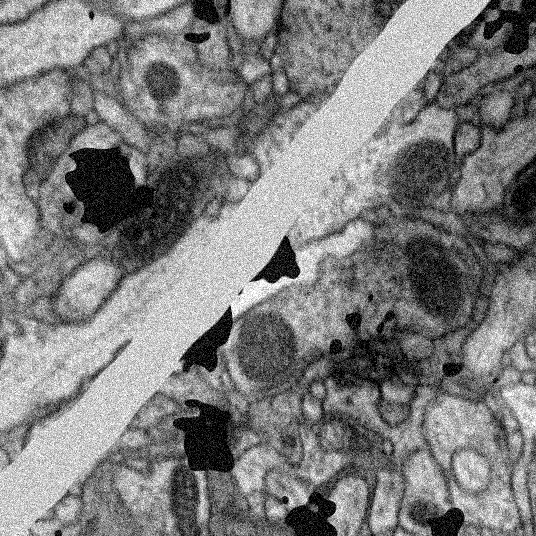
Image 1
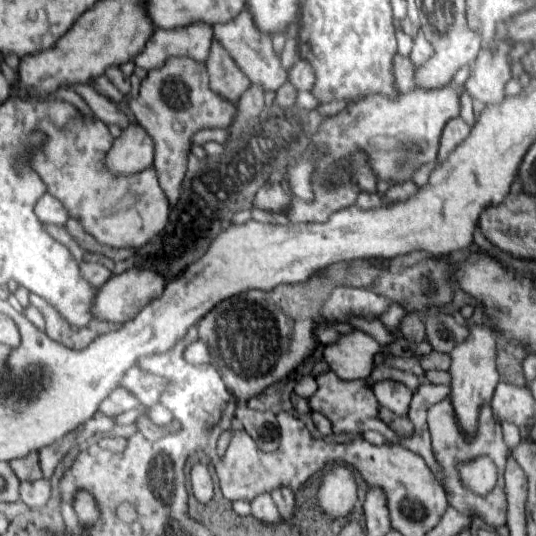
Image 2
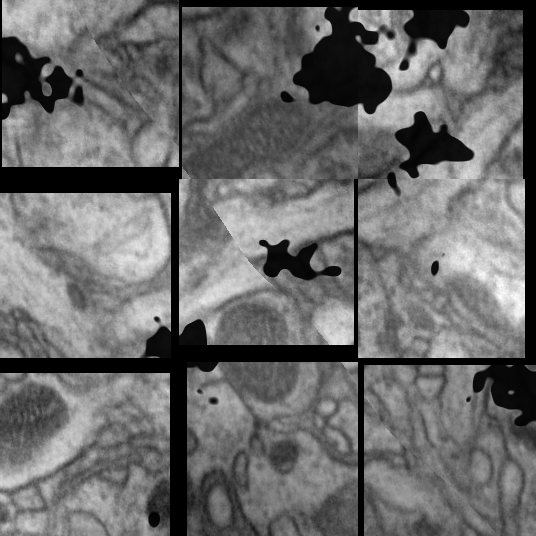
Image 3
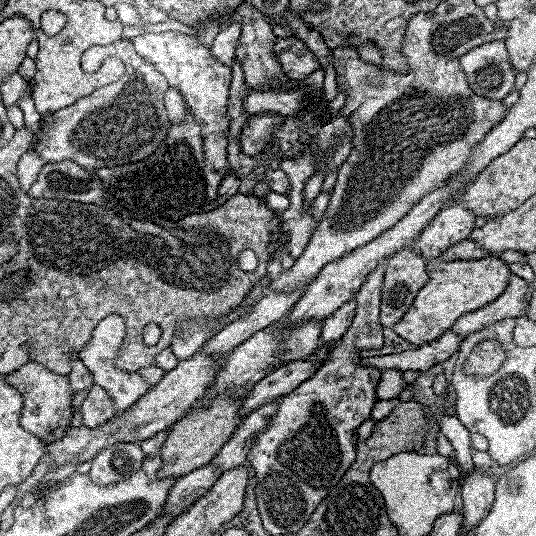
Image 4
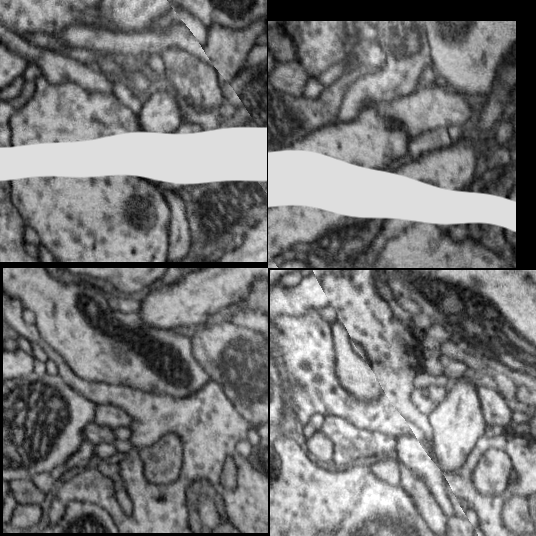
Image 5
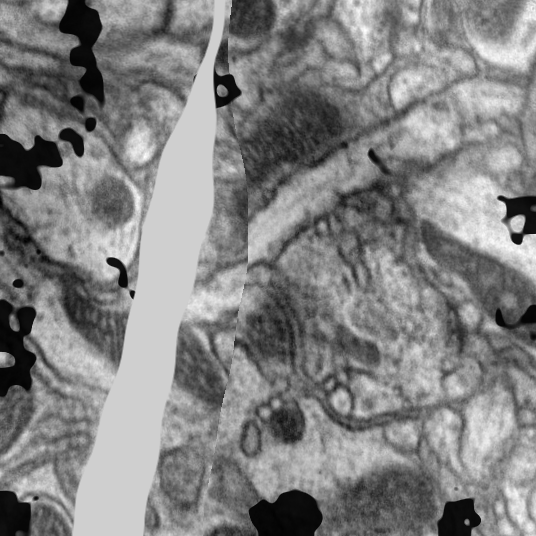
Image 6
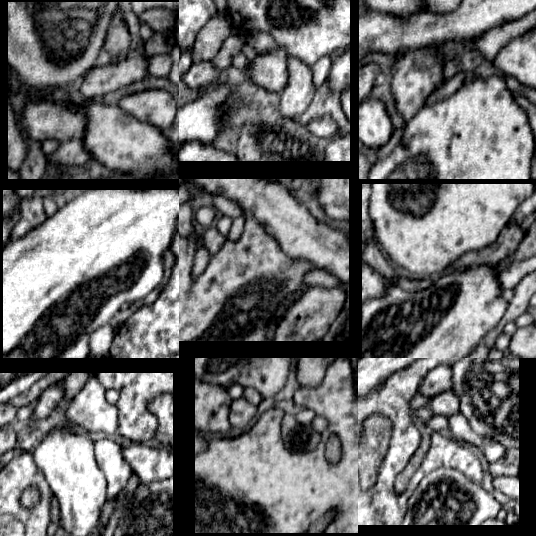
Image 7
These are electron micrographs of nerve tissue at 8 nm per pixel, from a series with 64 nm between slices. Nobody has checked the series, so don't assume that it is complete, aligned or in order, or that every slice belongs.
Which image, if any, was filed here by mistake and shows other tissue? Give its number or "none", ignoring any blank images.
4

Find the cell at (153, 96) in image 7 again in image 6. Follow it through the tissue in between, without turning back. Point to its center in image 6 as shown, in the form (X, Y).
(412, 83)

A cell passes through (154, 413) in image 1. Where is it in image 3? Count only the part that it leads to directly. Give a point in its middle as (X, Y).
(113, 435)

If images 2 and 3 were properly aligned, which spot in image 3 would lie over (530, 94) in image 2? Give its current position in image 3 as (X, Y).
(505, 89)

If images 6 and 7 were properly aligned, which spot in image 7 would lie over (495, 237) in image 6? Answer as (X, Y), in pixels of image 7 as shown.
(73, 263)

